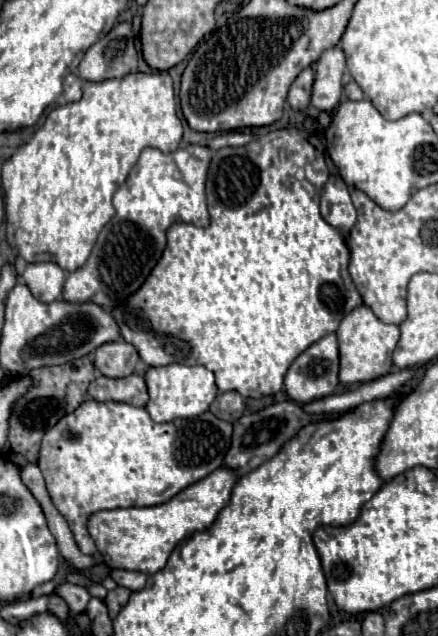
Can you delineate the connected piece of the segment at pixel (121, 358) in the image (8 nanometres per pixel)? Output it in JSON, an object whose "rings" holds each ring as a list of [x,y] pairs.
{"rings":[[[126,341],[104,343],[94,353],[94,367],[106,377],[128,377],[138,363],[138,351]]]}

